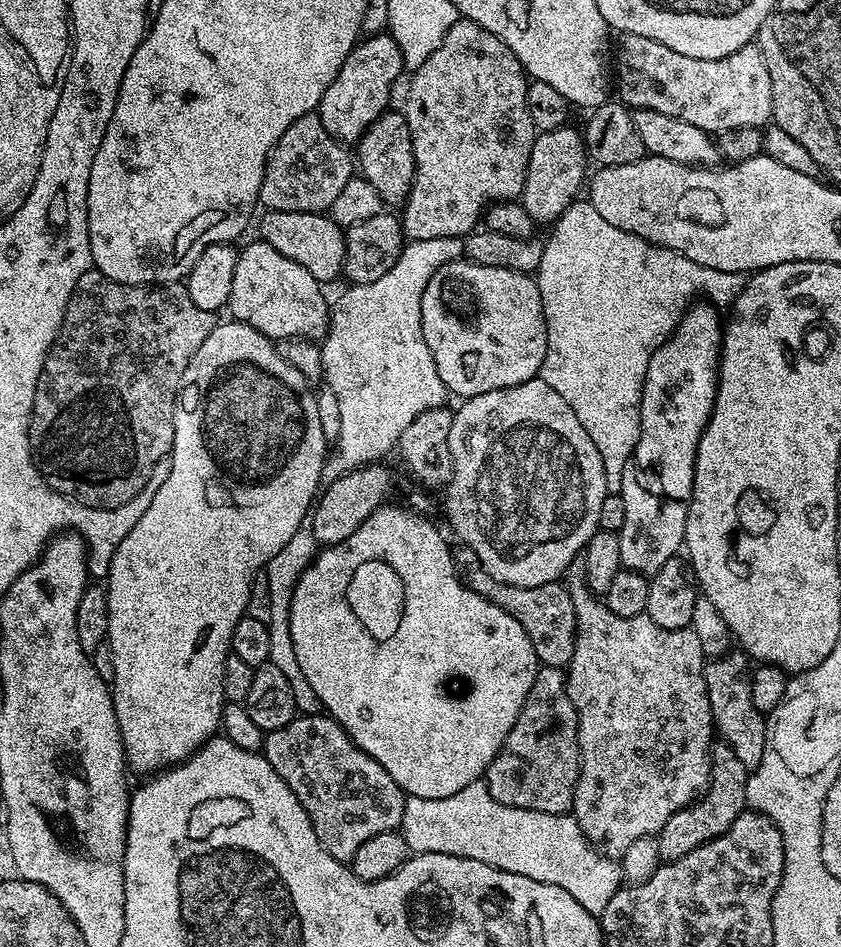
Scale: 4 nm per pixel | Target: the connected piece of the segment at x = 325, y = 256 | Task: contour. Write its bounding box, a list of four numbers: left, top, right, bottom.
[259,211,345,286]

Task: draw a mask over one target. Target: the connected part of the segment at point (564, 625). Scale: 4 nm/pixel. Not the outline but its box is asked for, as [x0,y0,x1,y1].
[452,546,576,669]

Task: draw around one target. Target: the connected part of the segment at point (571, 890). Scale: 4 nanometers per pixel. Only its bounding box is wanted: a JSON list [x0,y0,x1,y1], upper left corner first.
[399,782,622,918]

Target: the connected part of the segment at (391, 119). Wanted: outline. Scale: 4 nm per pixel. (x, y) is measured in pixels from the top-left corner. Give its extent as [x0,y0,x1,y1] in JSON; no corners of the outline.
[354,110,414,206]

